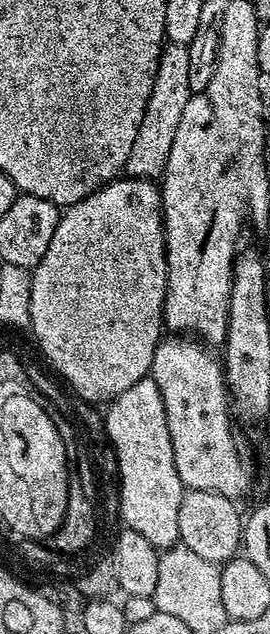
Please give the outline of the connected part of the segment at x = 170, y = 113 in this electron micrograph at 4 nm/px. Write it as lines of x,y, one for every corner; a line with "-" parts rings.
167,44
162,50
162,58
156,71
154,90
146,108
132,155
128,159
125,172
131,178
140,181
157,182
168,167
168,154
172,152
172,143
176,143
176,131
180,119
184,116
184,107
188,107
192,96
190,88
190,50
185,45

